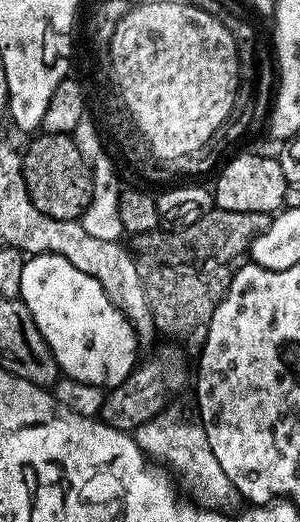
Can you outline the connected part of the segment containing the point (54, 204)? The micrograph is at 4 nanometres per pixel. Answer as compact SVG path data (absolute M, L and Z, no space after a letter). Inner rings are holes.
M37 134L32 137L29 149L24 149L21 158L23 182L35 210L60 220L80 221L93 193L91 169L86 164L79 146L70 134Z

